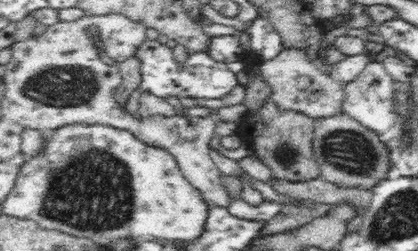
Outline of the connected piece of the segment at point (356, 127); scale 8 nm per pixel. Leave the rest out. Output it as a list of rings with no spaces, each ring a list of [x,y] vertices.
[[[345,112],[327,118],[315,117],[311,142],[314,157],[320,168],[319,178],[324,181],[332,182],[340,187],[362,187],[372,190],[380,181],[387,179],[389,169],[392,166],[390,161],[391,150],[379,139],[379,134],[363,126]]]

